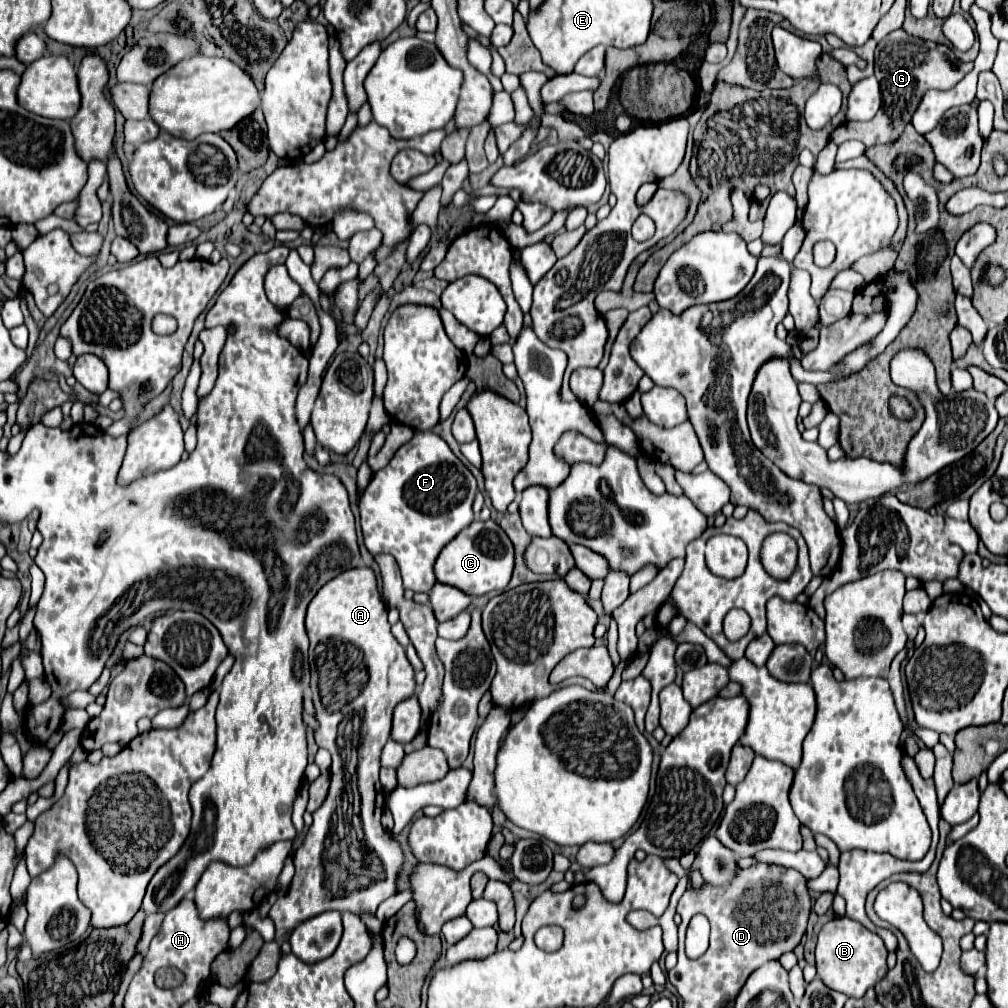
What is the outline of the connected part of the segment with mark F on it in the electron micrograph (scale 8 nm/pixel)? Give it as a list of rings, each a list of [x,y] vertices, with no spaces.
[[[415,432],[415,436],[403,444],[391,462],[373,474],[365,494],[359,502],[361,528],[365,536],[367,550],[375,554],[391,554],[403,574],[403,586],[413,592],[431,592],[437,584],[435,560],[441,550],[473,522],[473,498],[477,492],[475,476],[465,468],[465,464],[451,452],[447,442],[435,432]]]

